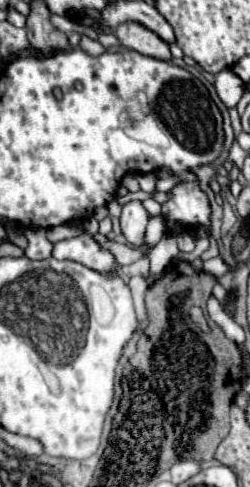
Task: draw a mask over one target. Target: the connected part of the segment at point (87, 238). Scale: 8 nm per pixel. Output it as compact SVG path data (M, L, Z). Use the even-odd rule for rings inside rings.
M95 218L85 220L85 228L87 228L87 232L83 236L55 242L51 256L57 260L73 260L73 262L79 262L79 264L95 270L95 272L115 276L117 274L117 262L115 262L113 254L109 250L101 248L91 236L99 228L97 220Z

